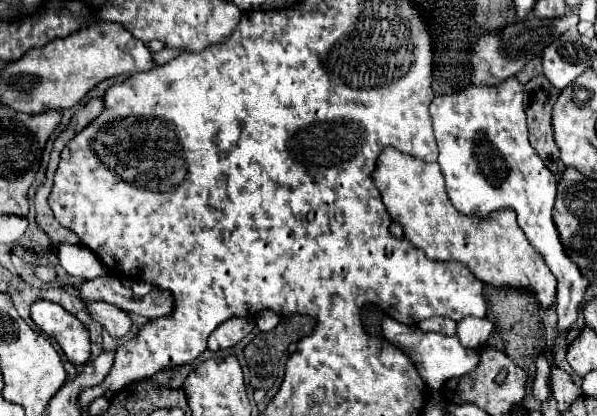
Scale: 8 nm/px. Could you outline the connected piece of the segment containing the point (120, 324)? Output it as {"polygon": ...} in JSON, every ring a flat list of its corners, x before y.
{"polygon":[[95,303,95,305,85,305,85,307,89,309,91,317,97,319,111,337,121,339,125,337,125,333,129,333,131,317,123,313,121,309,115,309,113,305,107,305,107,303]]}

